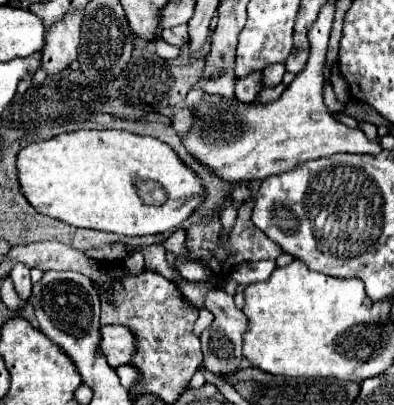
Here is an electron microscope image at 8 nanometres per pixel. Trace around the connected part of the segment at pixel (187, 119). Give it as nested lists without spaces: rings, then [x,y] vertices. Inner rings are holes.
[[[178,108],[172,114],[172,124],[178,130],[178,134],[184,134],[190,128],[190,124],[192,124],[192,112],[188,108]]]

